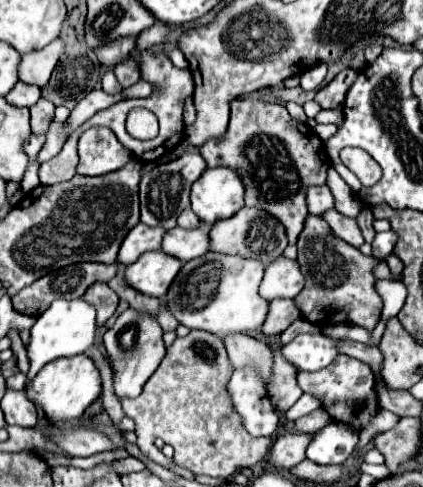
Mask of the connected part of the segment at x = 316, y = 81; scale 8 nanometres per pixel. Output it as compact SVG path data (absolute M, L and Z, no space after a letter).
M317 63L317 65L313 65L311 69L307 69L305 73L303 73L303 77L301 77L301 87L305 89L305 91L316 90L324 77L328 72L328 66L325 63Z

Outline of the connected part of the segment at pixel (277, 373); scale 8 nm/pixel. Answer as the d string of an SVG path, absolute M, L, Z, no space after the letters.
M281 347L273 351L273 375L269 379L267 393L279 411L287 411L303 393L297 385L297 367L281 355Z

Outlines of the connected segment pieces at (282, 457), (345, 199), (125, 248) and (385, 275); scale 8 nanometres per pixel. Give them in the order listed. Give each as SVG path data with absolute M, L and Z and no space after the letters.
M285 433L277 437L277 441L271 447L271 465L277 469L291 469L293 465L301 463L305 459L305 451L311 439L311 435L303 433Z
M331 167L327 177L327 187L335 195L335 209L347 217L357 217L361 211L361 203L357 195L347 187L347 183L339 177L339 173Z
M143 223L135 225L119 249L119 261L123 265L129 265L135 263L145 251L159 251L163 235L165 227L149 227Z
M380 260L379 263L377 263L375 269L373 270L373 273L377 279L389 279L397 281L402 280L402 274L396 277L392 275L387 263L384 260Z

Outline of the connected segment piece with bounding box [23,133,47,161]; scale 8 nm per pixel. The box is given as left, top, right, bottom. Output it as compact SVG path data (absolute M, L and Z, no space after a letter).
M43 133L43 135L31 135L31 137L23 143L23 151L27 153L27 157L29 157L31 161L35 161L35 157L37 157L37 153L41 151L45 139L47 139L45 133Z

